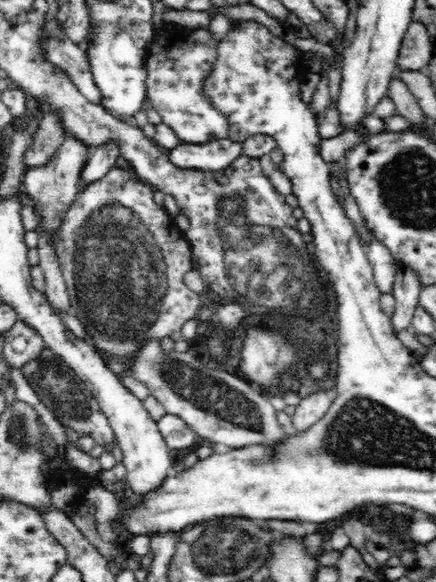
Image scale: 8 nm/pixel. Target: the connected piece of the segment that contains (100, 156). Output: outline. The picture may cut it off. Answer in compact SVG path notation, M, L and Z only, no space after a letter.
M112 142L91 148L91 156L86 158L86 163L83 165L80 174L80 183L83 188L90 185L91 182L99 180L113 169L119 156L117 145Z

